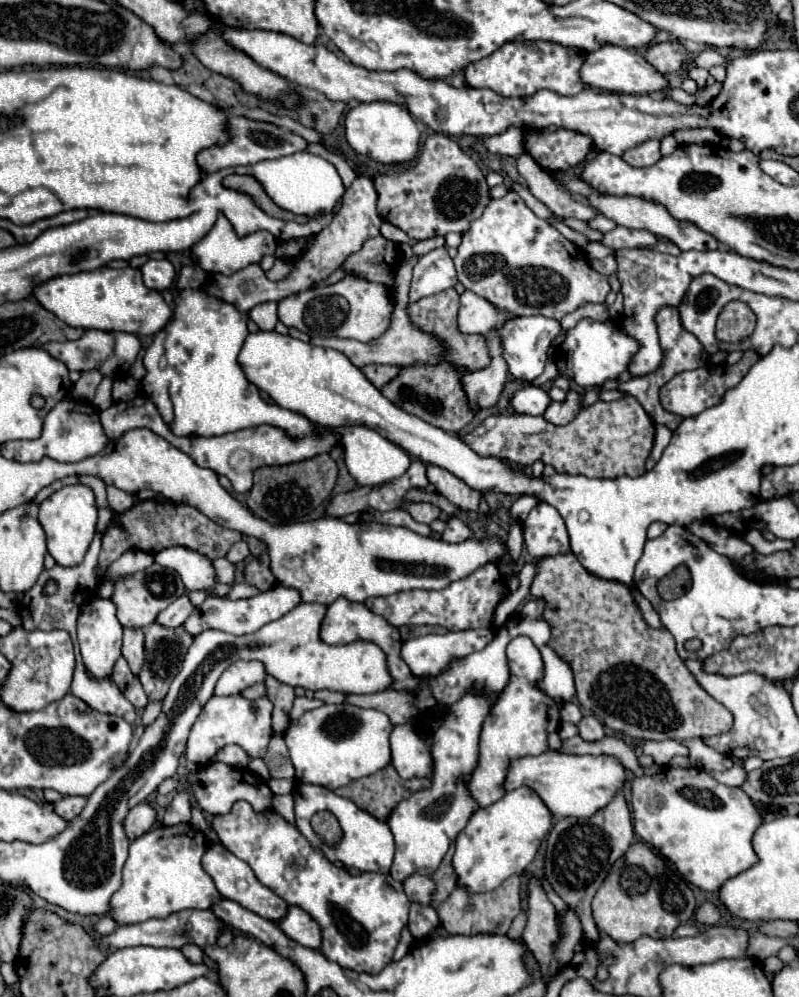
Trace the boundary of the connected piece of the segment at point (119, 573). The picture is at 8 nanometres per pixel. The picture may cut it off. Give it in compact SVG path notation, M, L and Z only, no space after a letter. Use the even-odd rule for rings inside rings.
M127 551L123 553L109 569L107 569L107 577L109 579L119 579L125 575L133 575L137 571L147 569L153 563L153 557L149 553L143 551Z

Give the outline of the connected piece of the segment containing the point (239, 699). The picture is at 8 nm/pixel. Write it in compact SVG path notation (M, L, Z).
M243 695L211 697L191 729L191 735L187 741L187 759L197 765L207 765L213 761L215 753L229 743L243 747L251 759L265 757L269 739L273 737L271 713L273 713L273 703L269 701L267 695L253 701L245 699Z

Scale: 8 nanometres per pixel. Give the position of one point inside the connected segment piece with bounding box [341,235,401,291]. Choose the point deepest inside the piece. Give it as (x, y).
(378, 259)

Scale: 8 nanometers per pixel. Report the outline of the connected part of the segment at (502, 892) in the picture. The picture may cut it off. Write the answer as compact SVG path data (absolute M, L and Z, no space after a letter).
M509 877L493 891L483 893L471 893L467 887L457 885L451 895L437 907L437 915L441 919L441 925L449 933L507 933L511 927L511 921L521 911L521 877Z

